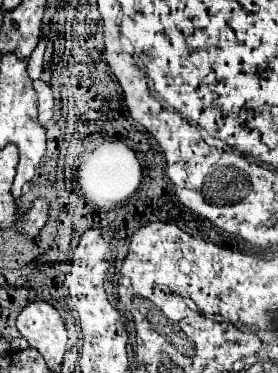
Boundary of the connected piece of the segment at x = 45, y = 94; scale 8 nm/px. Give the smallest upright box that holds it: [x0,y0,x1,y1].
[33,81,53,125]

